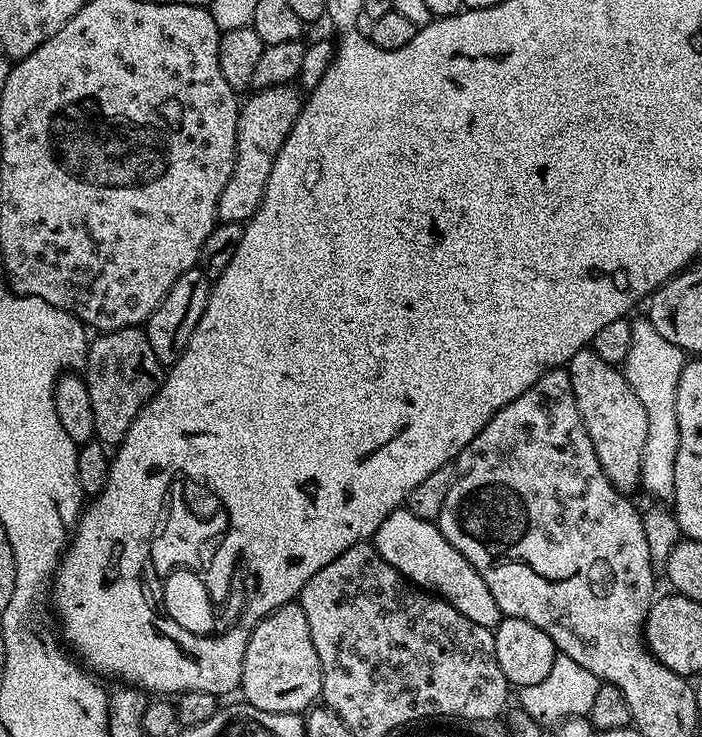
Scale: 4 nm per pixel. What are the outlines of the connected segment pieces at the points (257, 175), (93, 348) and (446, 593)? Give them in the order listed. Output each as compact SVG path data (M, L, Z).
M286 84L261 88L253 91L248 98L248 101L245 99L240 105L234 170L220 195L218 216L224 222L247 222L259 210L270 170L274 166L274 158L278 150L282 150L302 107L301 89Z
M143 327L113 328L97 336L100 337L95 337L88 349L86 383L96 419L96 436L105 445L116 446L136 421L136 415L155 396L162 383L162 365Z
M407 506L395 508L391 514L384 519L382 526L378 526L374 537L374 547L376 552L391 568L396 569L401 576L407 578L413 585L424 590L431 590L439 594L448 603L452 604L462 615L470 618L470 622L478 622L478 626L495 629L502 619L502 613L490 586L482 578L480 571L472 565L467 558L441 534L439 527L433 521L423 520L410 511Z

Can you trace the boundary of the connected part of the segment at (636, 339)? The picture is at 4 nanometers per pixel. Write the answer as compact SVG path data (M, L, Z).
M647 318L632 320L632 337L630 338L630 354L625 358L622 371L628 380L628 384L634 390L638 402L648 415L648 433L646 434L646 446L642 454L642 466L640 467L640 484L652 496L657 496L657 501L671 501L674 494L674 482L678 479L676 472L676 459L681 459L682 454L678 450L678 442L682 437L678 434L678 406L676 405L676 395L678 394L678 378L682 374L686 363L686 353L684 349L674 346L674 342L666 342L662 334L654 328Z

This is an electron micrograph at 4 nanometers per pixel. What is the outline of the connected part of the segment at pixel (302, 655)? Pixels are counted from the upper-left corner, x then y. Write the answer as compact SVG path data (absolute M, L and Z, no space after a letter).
M299 603L276 609L251 629L239 686L239 691L248 699L245 700L247 707L267 712L307 713L321 699L323 677L320 659L310 638L310 626L306 626L306 614Z

